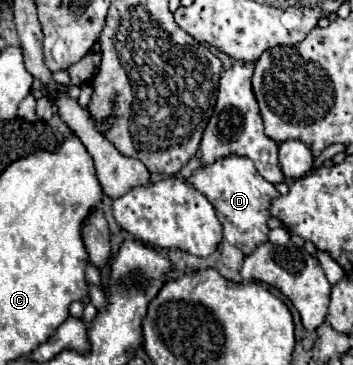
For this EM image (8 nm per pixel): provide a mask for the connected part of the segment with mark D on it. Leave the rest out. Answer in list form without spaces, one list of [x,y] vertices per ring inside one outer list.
[[[229,156],[205,168],[201,168],[197,158],[191,158],[179,174],[189,178],[191,184],[197,190],[201,190],[215,206],[215,212],[223,226],[223,238],[229,244],[237,246],[243,254],[251,254],[259,244],[269,240],[269,226],[267,226],[267,220],[271,218],[269,208],[271,202],[279,196],[279,190],[257,172],[257,168],[249,158]]]

